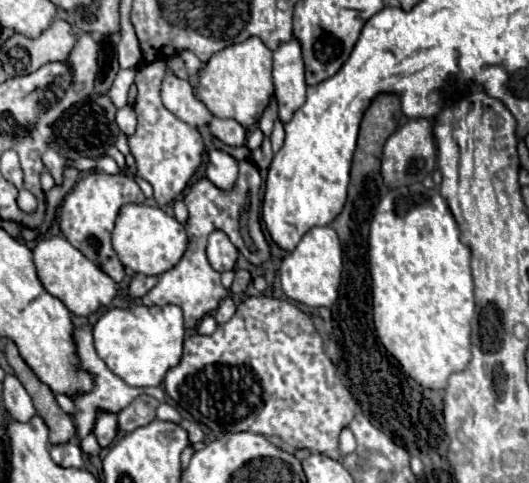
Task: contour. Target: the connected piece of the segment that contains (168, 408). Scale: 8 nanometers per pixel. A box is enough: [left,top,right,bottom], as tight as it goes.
[156,403,182,424]

